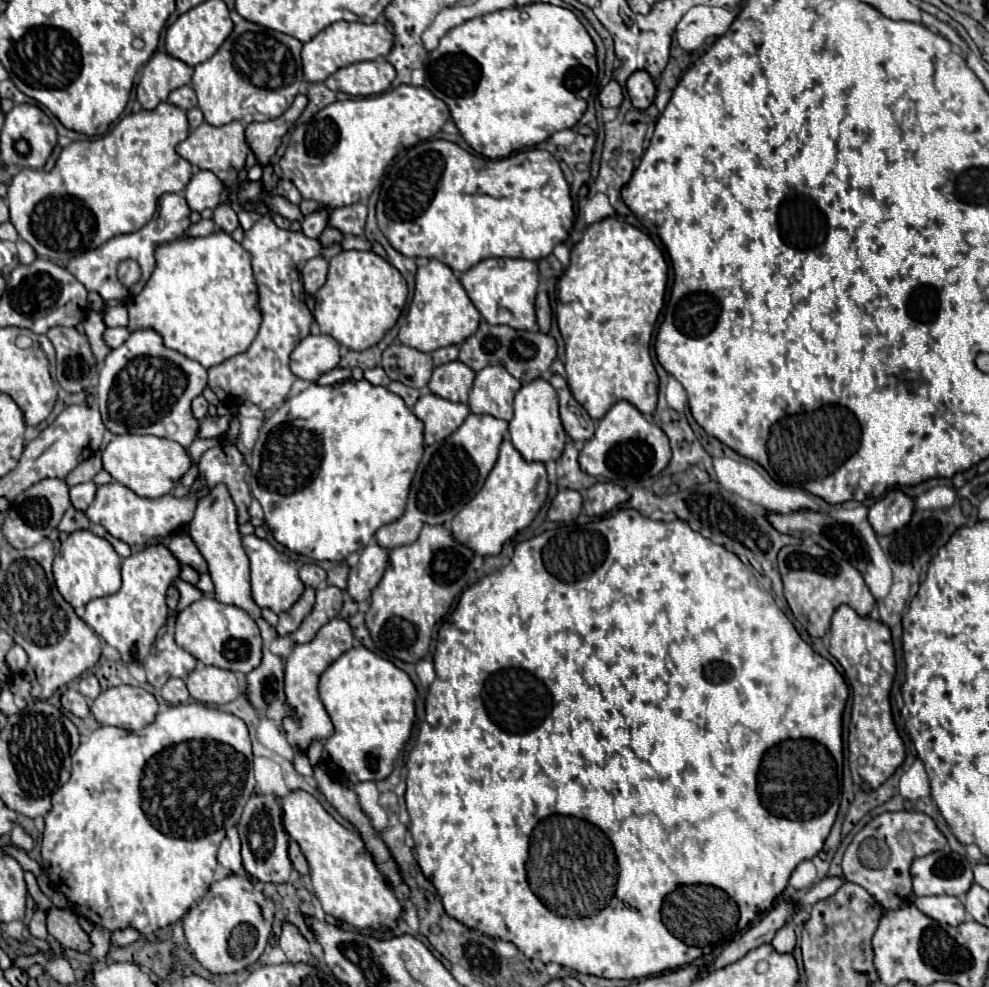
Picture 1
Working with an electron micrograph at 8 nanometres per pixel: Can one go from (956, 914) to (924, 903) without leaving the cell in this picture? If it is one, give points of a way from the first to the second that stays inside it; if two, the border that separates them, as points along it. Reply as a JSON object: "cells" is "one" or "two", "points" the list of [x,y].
{"cells":"one","points":[[940,908]]}

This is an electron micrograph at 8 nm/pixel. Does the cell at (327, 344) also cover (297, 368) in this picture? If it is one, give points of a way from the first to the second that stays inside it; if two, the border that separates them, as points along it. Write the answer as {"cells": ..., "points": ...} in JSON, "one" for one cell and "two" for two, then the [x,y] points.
{"cells":"one","points":[[308,366]]}

